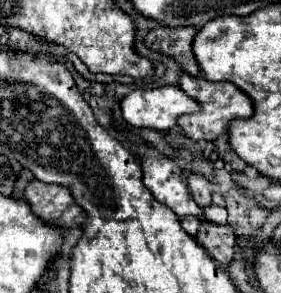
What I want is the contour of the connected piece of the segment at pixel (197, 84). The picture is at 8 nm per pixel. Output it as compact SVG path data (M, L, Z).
M182 74L180 76L180 88L188 96L192 96L194 100L200 102L200 110L196 114L192 114L192 116L180 116L176 120L176 126L192 142L200 142L202 138L204 140L214 140L214 138L218 138L218 136L222 136L222 134L228 132L228 122L232 118L250 118L254 114L250 98L242 90L238 90L232 82L208 82L202 76L194 78L194 76Z

